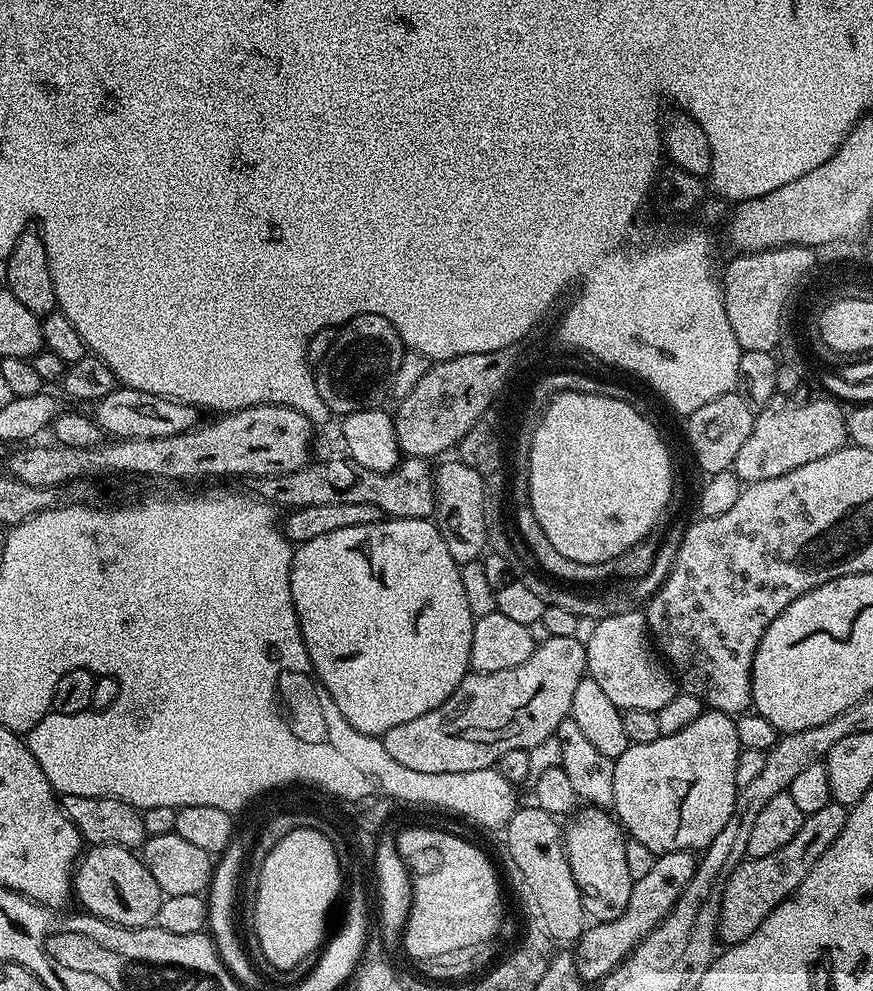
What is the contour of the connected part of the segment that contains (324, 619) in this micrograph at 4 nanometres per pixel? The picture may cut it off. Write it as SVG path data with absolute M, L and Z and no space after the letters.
M382 518L366 526L345 526L342 530L333 530L331 534L318 534L318 538L310 538L310 542L299 545L293 551L290 594L296 607L296 620L300 624L300 637L304 639L317 681L330 694L330 698L342 712L342 718L346 718L353 732L380 738L394 726L402 726L402 722L422 718L422 714L430 714L430 710L442 706L442 702L446 702L446 698L450 698L450 694L454 694L465 676L469 675L474 617L470 605L466 603L460 565L450 556L449 547L443 542L442 534L431 519Z

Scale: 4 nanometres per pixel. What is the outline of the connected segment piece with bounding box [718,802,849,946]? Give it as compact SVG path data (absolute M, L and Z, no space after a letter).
M829 802L822 806L822 810L805 816L798 834L794 834L794 838L790 838L790 842L786 842L782 850L774 850L774 854L766 854L762 858L745 858L737 866L726 882L726 890L720 903L718 936L725 945L731 946L750 938L750 934L754 934L754 930L762 926L764 919L787 896L792 896L798 886L802 886L806 874L814 870L814 862L818 862L818 858L822 858L822 854L830 850L834 838L842 834L842 826L848 813L849 809L845 805Z

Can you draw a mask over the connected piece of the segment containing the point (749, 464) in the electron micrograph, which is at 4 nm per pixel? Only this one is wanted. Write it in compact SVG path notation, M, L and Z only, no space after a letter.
M788 398L769 401L755 413L753 429L738 451L731 471L745 485L766 482L766 478L790 474L790 470L798 470L798 466L806 466L806 462L826 458L826 454L834 454L845 447L849 443L845 409L840 409L835 399L827 399L808 400L805 404L791 404Z

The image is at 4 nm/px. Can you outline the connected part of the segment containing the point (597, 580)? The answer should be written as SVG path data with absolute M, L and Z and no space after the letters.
M521 502L516 508L516 528L520 531L525 546L532 551L533 558L540 563L541 570L549 572L556 580L569 580L572 584L600 584L603 580L608 580L607 582L637 580L646 574L646 570L650 570L661 542L659 535L649 534L643 536L634 546L630 546L630 550L618 554L618 558L591 564L590 562L574 562L574 558L566 558L566 554L558 554L558 550L554 550L554 542L550 542L542 526L538 526L538 518L534 518L532 505L527 502Z

